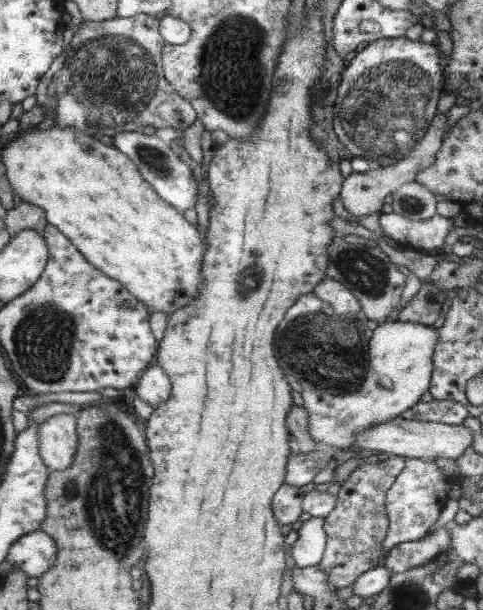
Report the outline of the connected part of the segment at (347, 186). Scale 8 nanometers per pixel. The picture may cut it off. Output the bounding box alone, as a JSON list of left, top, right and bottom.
[337,113,447,218]

